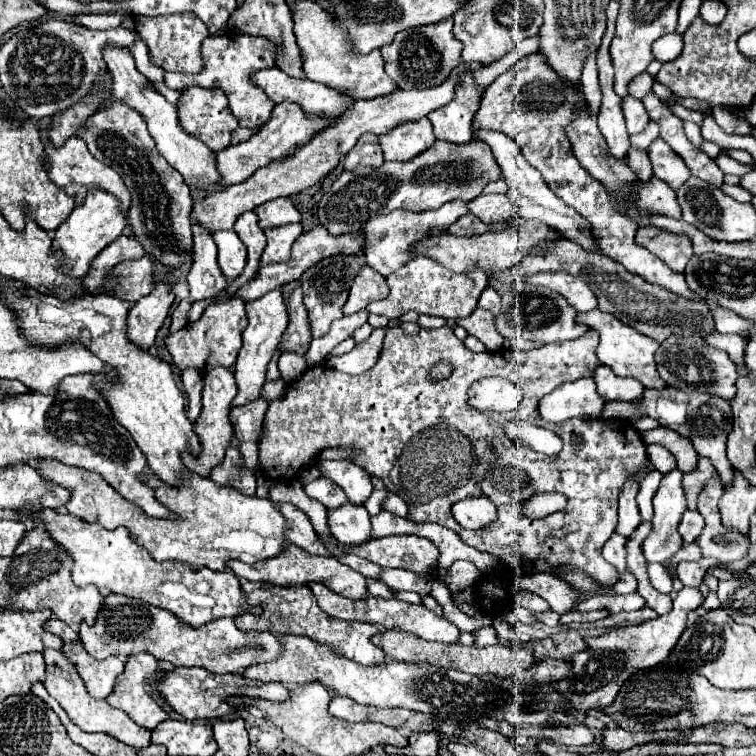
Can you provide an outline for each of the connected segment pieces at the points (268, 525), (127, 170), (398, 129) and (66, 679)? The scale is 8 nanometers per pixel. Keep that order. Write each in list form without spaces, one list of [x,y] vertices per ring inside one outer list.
[[[42,460],[40,474],[50,478],[54,484],[70,490],[72,498],[66,504],[70,514],[86,522],[96,522],[108,530],[124,526],[130,532],[132,540],[142,544],[158,562],[180,562],[192,568],[206,566],[210,570],[226,570],[226,562],[230,558],[236,558],[244,564],[254,564],[278,556],[286,546],[286,518],[270,500],[244,496],[232,486],[220,486],[210,478],[202,478],[198,474],[188,472],[182,486],[168,486],[154,474],[144,476],[146,484],[154,488],[156,500],[178,514],[176,520],[146,516],[136,504],[128,502],[114,488],[106,486],[106,480],[100,474],[88,472],[84,468],[66,466],[54,460]]]
[[[110,100],[104,108],[88,116],[86,124],[78,130],[78,136],[88,144],[94,158],[110,164],[124,180],[132,202],[128,208],[128,224],[144,246],[146,254],[156,258],[168,268],[180,268],[192,260],[192,196],[178,172],[166,164],[156,150],[152,136],[148,134],[144,118],[122,100]]]
[[[428,118],[406,122],[394,126],[390,132],[382,134],[380,148],[384,152],[384,160],[396,160],[396,162],[408,162],[426,148],[434,144],[432,124]]]
[[[44,650],[44,660],[46,660],[46,678],[44,678],[44,688],[48,690],[48,694],[52,698],[58,700],[58,704],[66,710],[68,718],[86,732],[104,732],[110,734],[114,738],[118,738],[124,744],[136,746],[136,748],[144,748],[150,744],[150,730],[138,726],[132,718],[128,718],[126,712],[112,708],[106,700],[96,700],[86,692],[86,686],[82,684],[82,678],[78,676],[78,670],[74,668],[74,664],[70,660],[66,660],[64,652],[60,650]]]

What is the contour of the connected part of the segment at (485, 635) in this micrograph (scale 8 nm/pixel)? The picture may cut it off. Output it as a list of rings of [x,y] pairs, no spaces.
[[[484,626],[480,630],[474,632],[474,646],[490,646],[490,644],[500,644],[500,640],[496,638],[496,630],[492,626]]]

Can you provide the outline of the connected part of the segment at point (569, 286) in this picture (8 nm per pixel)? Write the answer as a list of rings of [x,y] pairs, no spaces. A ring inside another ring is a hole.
[[[538,272],[534,276],[528,276],[528,280],[530,284],[548,286],[554,292],[562,294],[578,312],[588,312],[598,306],[590,286],[584,280],[578,280],[578,276],[570,276],[568,272]]]

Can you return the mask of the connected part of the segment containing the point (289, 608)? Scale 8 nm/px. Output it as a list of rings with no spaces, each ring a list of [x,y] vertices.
[[[240,578],[240,586],[244,592],[244,598],[250,606],[262,606],[262,616],[252,616],[244,614],[238,616],[234,622],[240,630],[268,630],[274,634],[294,634],[294,636],[308,636],[310,640],[330,646],[338,656],[346,656],[358,664],[364,666],[374,666],[386,662],[386,654],[372,644],[372,636],[378,634],[378,628],[368,622],[348,622],[348,620],[338,620],[322,612],[314,600],[314,594],[310,592],[308,586],[302,588],[278,588],[272,584],[264,582],[250,582],[246,578]]]

